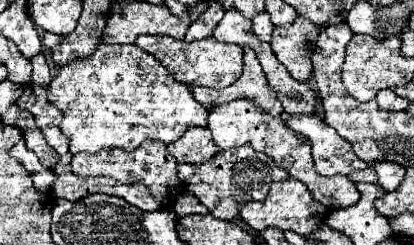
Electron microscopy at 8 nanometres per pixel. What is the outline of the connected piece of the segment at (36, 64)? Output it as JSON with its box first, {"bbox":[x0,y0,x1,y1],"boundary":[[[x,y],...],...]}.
{"bbox":[31,54,51,86],"boundary":[[[37,54],[33,60],[33,76],[31,76],[31,82],[37,84],[37,86],[49,86],[51,82],[51,72],[49,72],[49,64],[45,62],[45,56],[43,54]]]}

